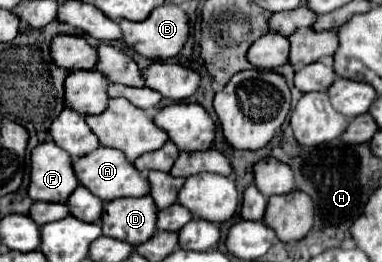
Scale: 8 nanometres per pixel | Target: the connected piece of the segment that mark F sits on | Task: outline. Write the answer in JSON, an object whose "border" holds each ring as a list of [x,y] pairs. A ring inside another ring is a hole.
{"border":[[[46,141],[42,145],[38,145],[32,151],[32,171],[30,171],[30,187],[28,187],[28,195],[32,201],[52,201],[52,203],[64,203],[68,199],[68,195],[72,195],[72,191],[80,185],[76,171],[72,169],[72,159],[68,153],[64,153],[64,149],[60,149],[54,141]]]}

